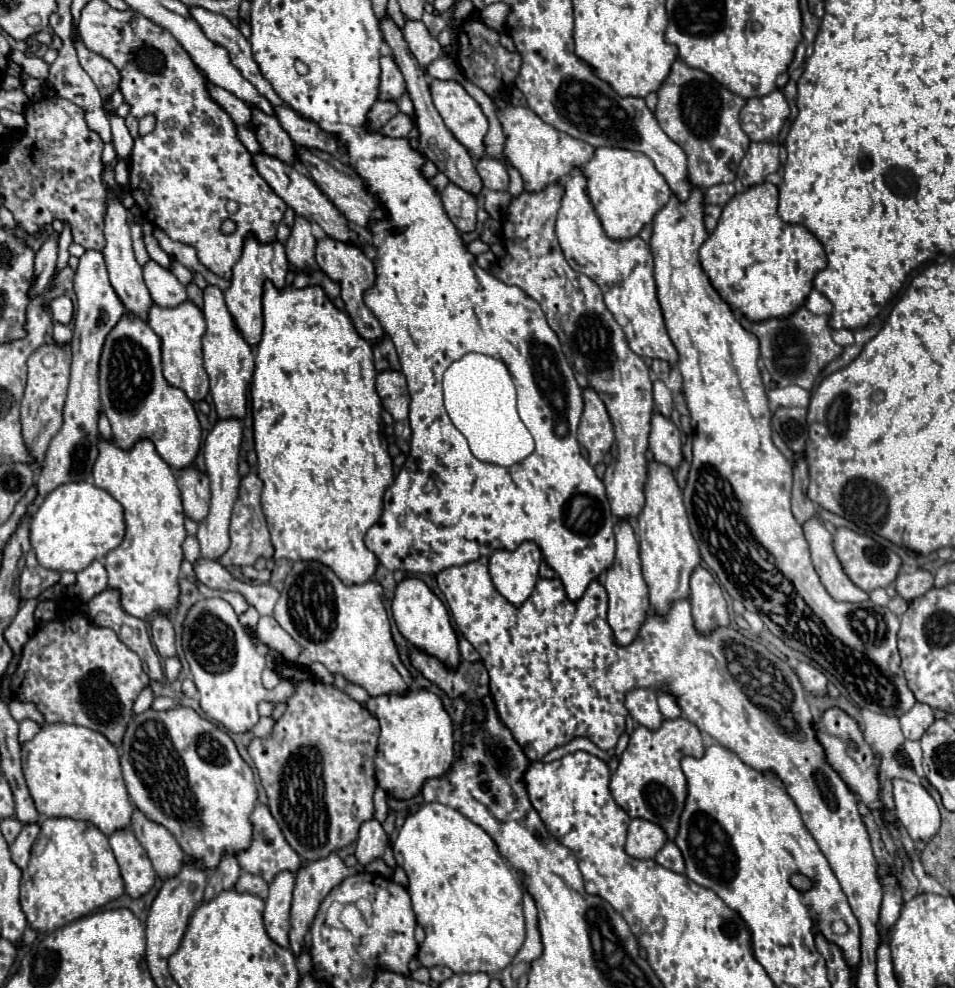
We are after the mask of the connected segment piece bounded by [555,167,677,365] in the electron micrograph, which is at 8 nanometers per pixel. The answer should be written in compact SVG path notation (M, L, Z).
M573 167L569 171L569 181L563 187L561 209L557 213L555 233L569 267L585 273L601 287L605 305L623 327L631 351L641 357L665 359L669 365L675 365L677 349L667 335L661 305L655 299L657 287L653 279L653 255L649 251L649 245L641 237L633 237L627 241L611 241L605 235L593 203L589 201L587 177L583 175L581 167Z

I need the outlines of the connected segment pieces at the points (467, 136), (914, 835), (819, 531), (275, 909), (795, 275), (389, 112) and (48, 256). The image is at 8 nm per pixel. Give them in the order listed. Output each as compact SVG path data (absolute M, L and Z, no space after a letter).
M433 79L429 87L431 87L435 109L439 111L439 115L443 117L445 125L455 135L455 139L461 145L465 145L477 159L487 157L487 153L485 153L485 135L487 135L487 129L489 129L489 121L487 121L483 109L479 107L479 103L459 83L455 83L455 81Z
M893 779L895 815L911 839L929 841L939 831L939 809L921 783Z
M813 517L803 525L805 537L811 547L811 559L815 565L815 571L825 585L827 593L835 601L847 601L847 603L861 603L869 599L869 593L855 587L853 581L845 575L833 545L831 545L831 533Z
M283 871L275 877L275 881L269 885L269 897L265 903L265 929L267 935L281 947L289 947L289 909L291 909L291 897L293 897L293 885L295 875L289 871Z
M769 181L753 185L743 193L735 193L733 199L723 207L715 231L707 237L699 251L701 265L711 279L713 287L721 297L739 309L749 321L763 321L769 317L785 317L797 311L813 287L813 277L817 271L825 269L827 259L823 245L801 225L785 223L777 215L777 187Z
M375 101L369 109L369 129L383 127L399 111L395 101Z
M53 233L43 243L41 251L35 255L35 275L33 275L33 285L29 289L29 299L41 297L53 277L55 261L57 261L57 239L59 239L59 235Z

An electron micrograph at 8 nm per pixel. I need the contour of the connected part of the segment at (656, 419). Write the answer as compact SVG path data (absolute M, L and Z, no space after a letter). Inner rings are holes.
M655 413L651 419L649 449L653 451L653 455L659 463L667 465L673 471L679 469L679 465L683 461L679 429L673 425L673 421L669 421L667 417L663 417L659 413Z

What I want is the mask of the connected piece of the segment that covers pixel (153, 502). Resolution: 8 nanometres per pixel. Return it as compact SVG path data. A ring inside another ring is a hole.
M147 439L139 441L131 451L101 441L93 477L95 485L105 489L125 509L125 539L105 557L109 587L119 591L121 607L133 617L149 619L151 613L173 613L181 593L179 573L185 559L181 545L187 537L185 513L173 469Z

